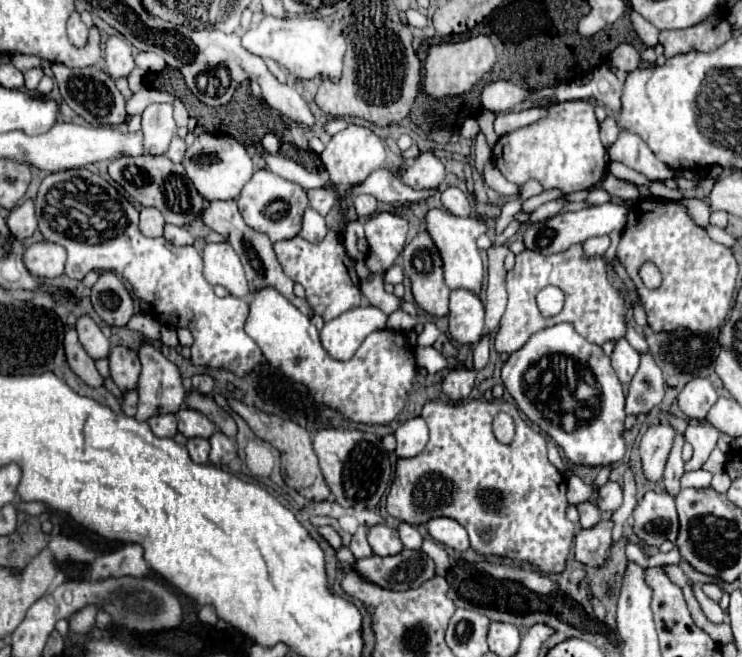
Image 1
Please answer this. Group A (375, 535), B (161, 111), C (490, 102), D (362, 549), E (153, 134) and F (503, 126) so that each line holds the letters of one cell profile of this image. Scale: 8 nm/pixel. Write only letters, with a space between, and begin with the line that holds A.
A
B E
C
D
F

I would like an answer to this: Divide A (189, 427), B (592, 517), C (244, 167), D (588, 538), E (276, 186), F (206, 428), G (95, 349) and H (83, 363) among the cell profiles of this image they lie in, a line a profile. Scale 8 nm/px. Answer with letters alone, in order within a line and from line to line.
A F
B
C
D
E
G
H

